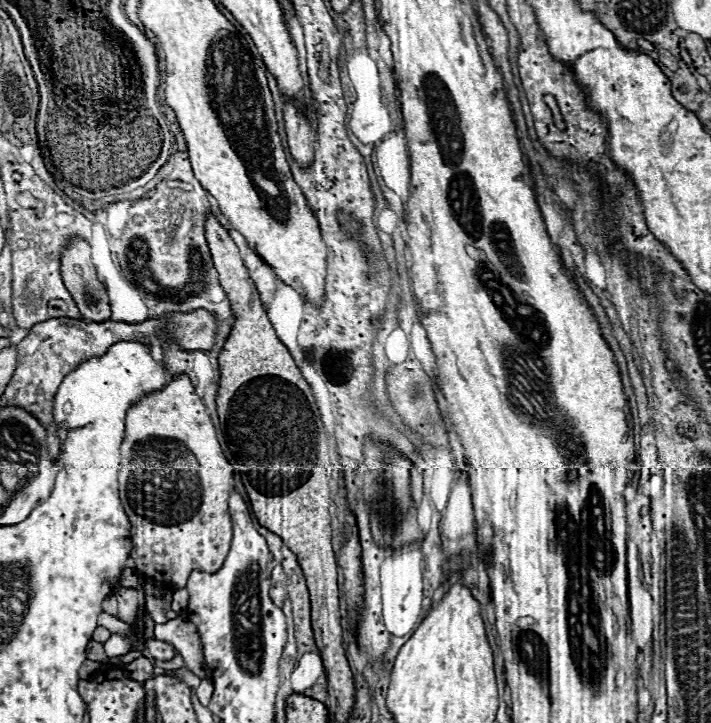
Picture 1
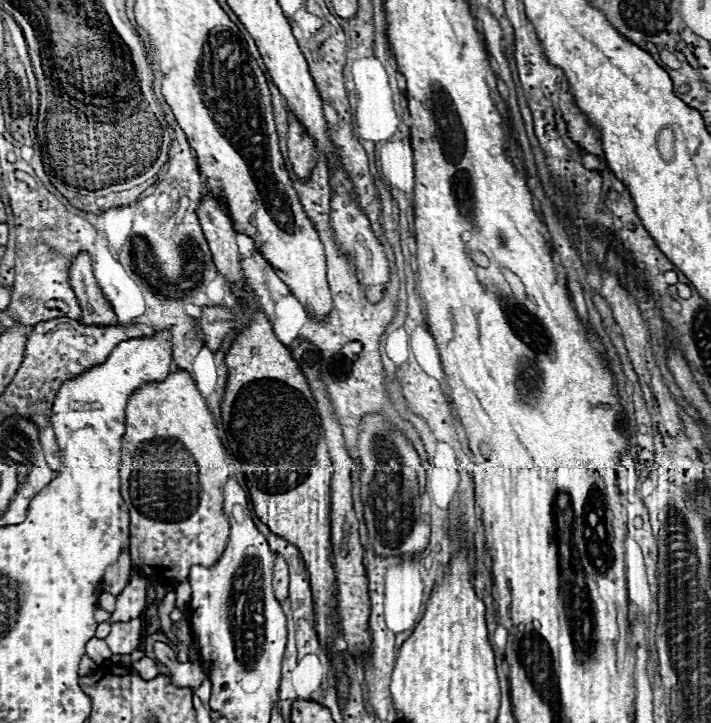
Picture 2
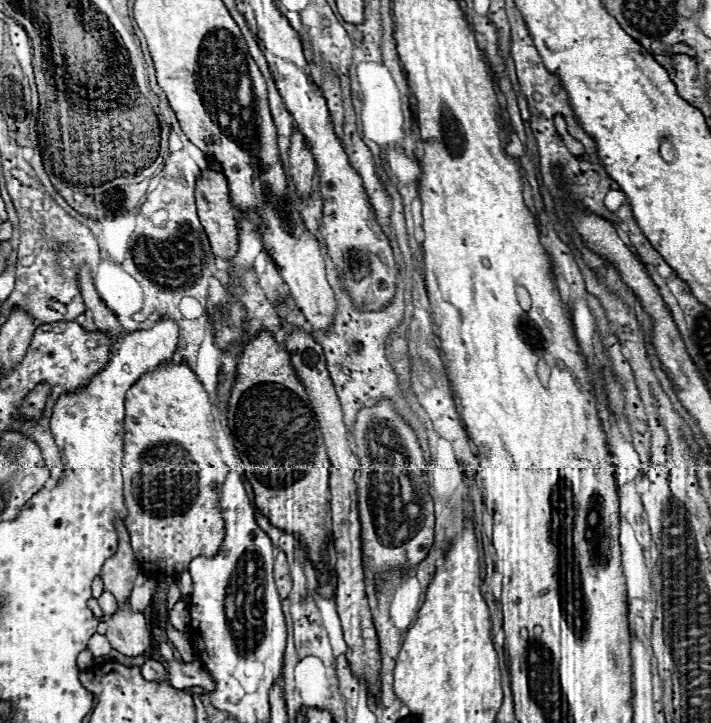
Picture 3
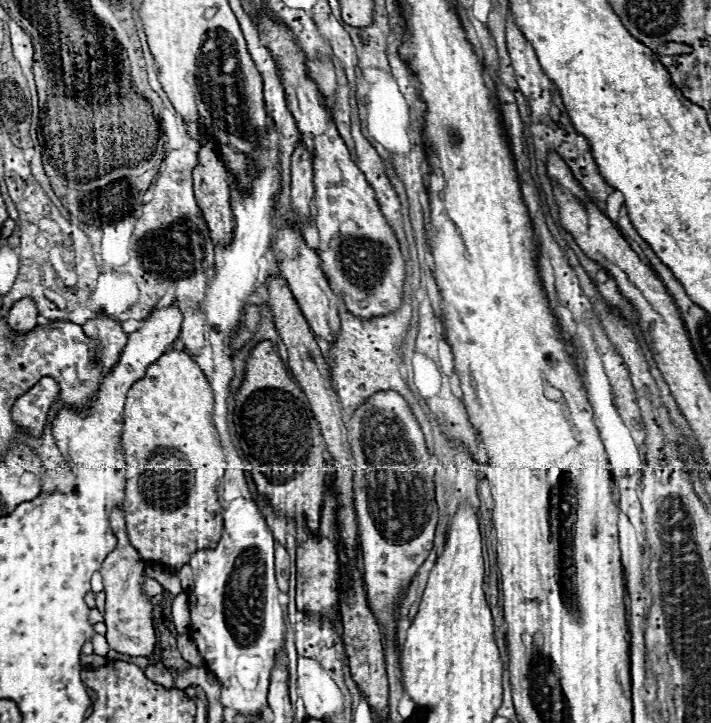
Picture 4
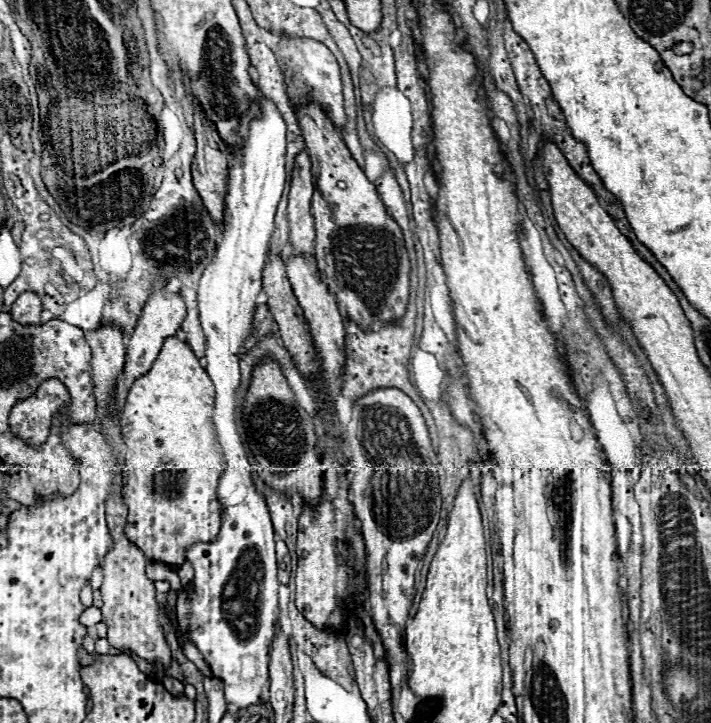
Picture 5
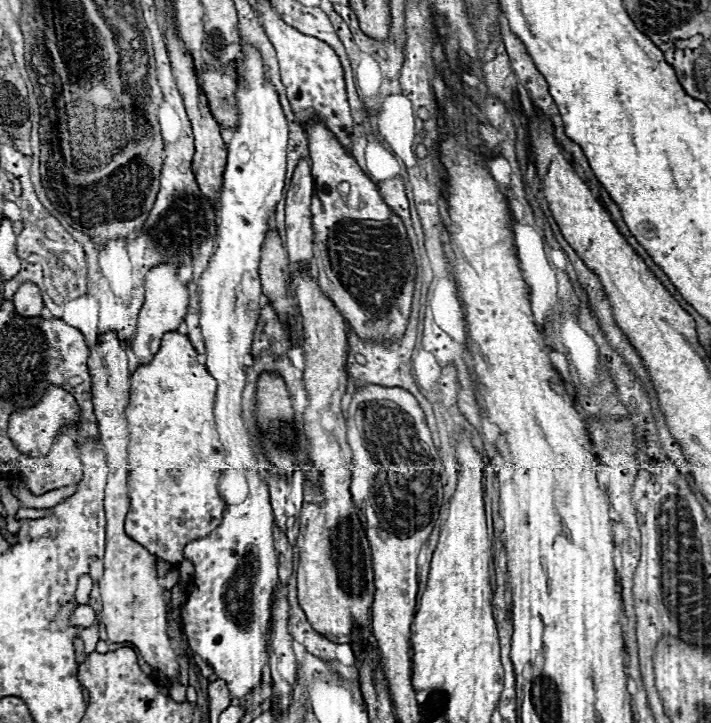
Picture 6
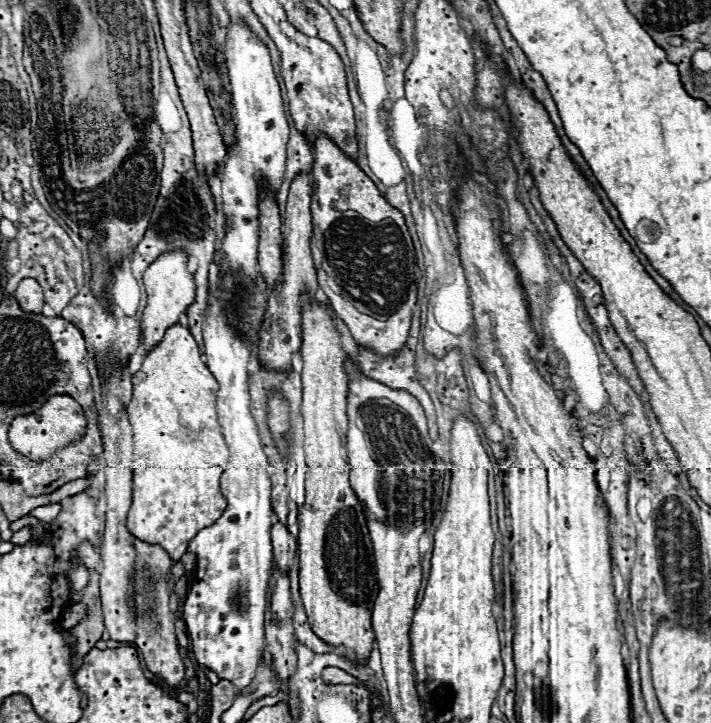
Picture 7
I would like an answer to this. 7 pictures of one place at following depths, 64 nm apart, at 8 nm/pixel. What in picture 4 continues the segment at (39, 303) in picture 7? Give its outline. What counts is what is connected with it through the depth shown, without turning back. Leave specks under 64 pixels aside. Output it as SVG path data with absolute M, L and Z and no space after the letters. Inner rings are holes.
M22 298L12 306L6 322L8 322L8 328L12 334L24 336L24 334L32 332L32 328L36 328L36 316L38 316L38 312L36 312L34 300Z

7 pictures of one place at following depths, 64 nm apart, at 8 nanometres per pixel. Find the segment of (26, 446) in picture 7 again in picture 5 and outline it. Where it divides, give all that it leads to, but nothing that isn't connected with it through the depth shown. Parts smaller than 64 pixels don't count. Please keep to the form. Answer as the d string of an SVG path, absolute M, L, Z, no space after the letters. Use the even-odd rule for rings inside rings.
M48 378L48 380L44 380L40 384L40 388L32 396L28 396L28 400L20 400L20 402L16 402L12 406L12 412L10 412L10 428L26 444L40 446L48 438L48 432L50 432L54 414L58 414L60 408L64 408L66 404L68 404L68 392L66 392L64 384L60 380L56 380L56 378Z

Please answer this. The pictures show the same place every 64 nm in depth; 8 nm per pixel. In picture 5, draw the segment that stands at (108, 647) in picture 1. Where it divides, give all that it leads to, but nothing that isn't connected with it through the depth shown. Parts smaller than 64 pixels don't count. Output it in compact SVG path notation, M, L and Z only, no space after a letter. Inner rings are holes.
M120 494L110 496L106 500L106 520L108 528L114 540L114 546L104 558L102 572L104 572L104 584L100 588L104 596L102 606L102 620L108 626L108 642L112 648L136 654L140 658L146 658L148 662L160 660L166 668L170 666L170 648L164 642L160 622L158 622L158 604L156 604L156 592L154 582L146 576L146 562L148 558L124 536L126 526L126 506ZM160 650L160 658L158 658Z

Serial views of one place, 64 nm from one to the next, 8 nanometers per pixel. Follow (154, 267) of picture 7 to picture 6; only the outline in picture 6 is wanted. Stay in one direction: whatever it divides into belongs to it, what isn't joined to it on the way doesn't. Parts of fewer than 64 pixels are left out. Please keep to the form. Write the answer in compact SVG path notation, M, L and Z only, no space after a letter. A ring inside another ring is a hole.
M160 264L152 268L146 276L146 302L138 314L136 336L132 338L132 352L138 358L138 368L148 366L152 356L160 348L160 340L166 332L172 332L180 326L186 316L188 308L188 290L186 284L178 280L178 266L176 264Z

